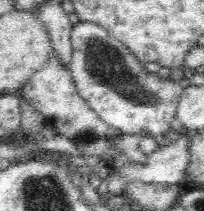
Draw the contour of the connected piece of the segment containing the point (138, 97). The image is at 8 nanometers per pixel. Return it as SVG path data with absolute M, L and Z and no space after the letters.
M79 20L71 27L71 61L68 68L71 70L76 91L93 108L99 117L111 127L122 131L124 135L131 133L149 133L159 139L168 135L171 119L176 115L180 95L184 88L169 78L160 80L157 74L149 74L143 64L129 52L129 50L109 34L97 23Z

